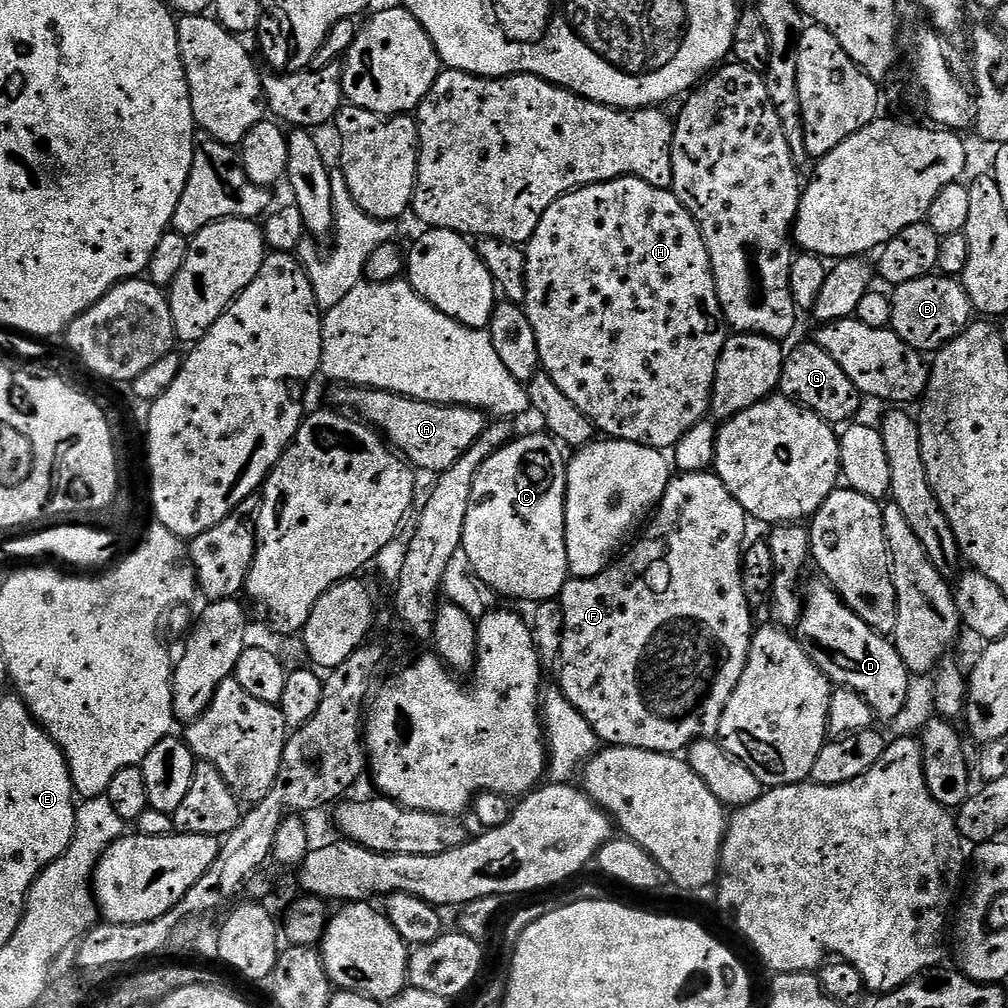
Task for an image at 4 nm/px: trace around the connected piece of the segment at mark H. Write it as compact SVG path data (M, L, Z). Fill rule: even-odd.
M637 176L604 178L573 187L559 196L542 214L538 230L528 239L524 248L526 258L526 286L524 287L524 313L534 326L534 338L538 338L538 354L543 371L554 378L554 382L580 410L592 419L605 437L629 440L661 450L675 449L676 444L696 424L709 415L712 406L718 358L727 342L730 329L718 298L718 290L712 273L712 262L704 235L696 219L684 209L684 204L675 192L659 184L640 180Z

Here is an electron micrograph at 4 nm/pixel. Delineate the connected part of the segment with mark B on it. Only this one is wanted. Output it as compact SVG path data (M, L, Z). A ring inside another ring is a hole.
M947 274L919 276L895 285L891 293L891 329L912 348L939 350L974 320L972 297L959 279Z

